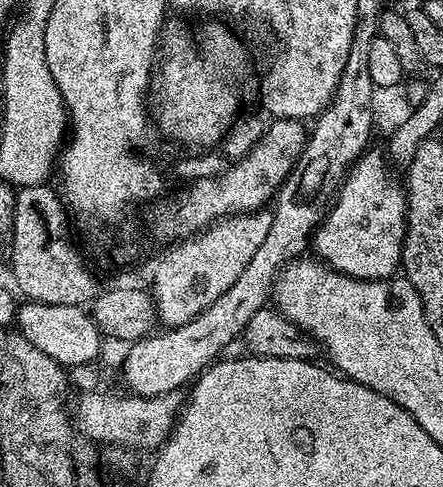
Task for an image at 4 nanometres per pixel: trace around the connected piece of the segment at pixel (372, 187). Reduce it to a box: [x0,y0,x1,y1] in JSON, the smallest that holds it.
[313,149,406,282]

